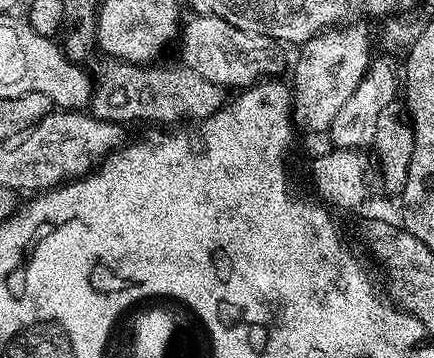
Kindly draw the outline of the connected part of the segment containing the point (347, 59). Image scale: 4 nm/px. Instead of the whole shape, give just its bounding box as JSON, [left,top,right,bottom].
[291,23,371,132]

